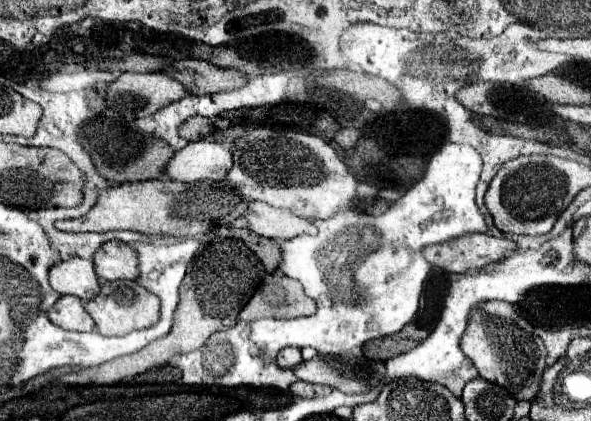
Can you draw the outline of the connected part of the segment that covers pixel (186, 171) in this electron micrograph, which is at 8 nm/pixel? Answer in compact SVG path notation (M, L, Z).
M200 139L190 141L184 149L176 151L172 159L166 163L164 175L172 181L182 183L194 183L200 179L222 181L230 167L232 167L230 149L222 147L222 143Z

